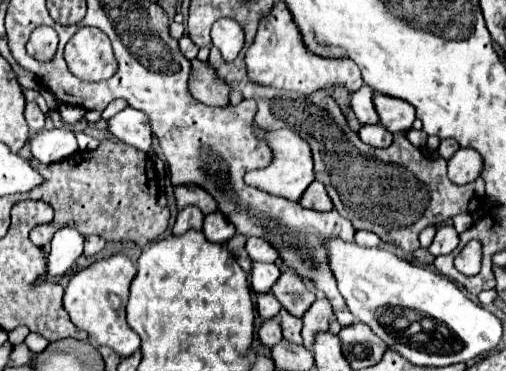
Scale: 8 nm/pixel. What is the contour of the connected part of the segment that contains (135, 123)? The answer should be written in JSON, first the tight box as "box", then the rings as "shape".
{"box":[108,108,152,152],"shape":[[[126,108],[122,112],[118,112],[114,118],[108,120],[110,132],[114,134],[114,138],[142,150],[142,152],[150,152],[152,150],[152,128],[148,122],[148,116],[140,110],[134,108]]]}

